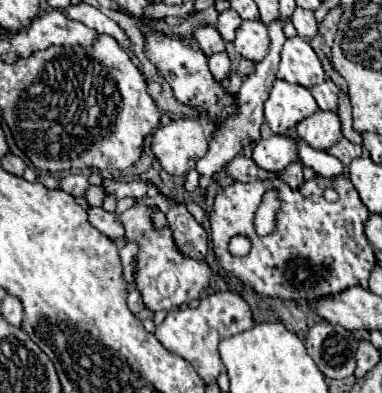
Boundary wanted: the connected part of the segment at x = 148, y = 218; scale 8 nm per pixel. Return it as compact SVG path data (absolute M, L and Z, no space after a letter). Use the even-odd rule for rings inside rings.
M136 203L126 213L118 217L120 225L124 227L124 239L138 243L140 251L136 253L136 275L134 283L140 291L144 305L156 311L172 311L176 307L184 307L192 299L200 299L200 295L212 283L212 269L206 261L196 261L192 257L184 257L180 249L176 249L176 241L172 241L170 227L154 227L154 209L150 205Z

